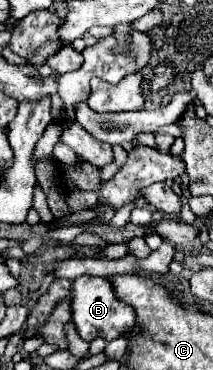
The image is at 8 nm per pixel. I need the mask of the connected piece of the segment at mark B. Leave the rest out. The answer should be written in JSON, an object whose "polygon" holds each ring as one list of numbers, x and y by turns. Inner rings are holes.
{"polygon":[[78,276,72,282,70,290,70,306,72,306,72,318,76,324,78,334,82,340,90,342,94,338,104,338,106,342,122,336,126,330,130,330,136,322,136,310,130,308,124,300,120,300,114,294,114,288,108,278,98,278,98,276]]}

